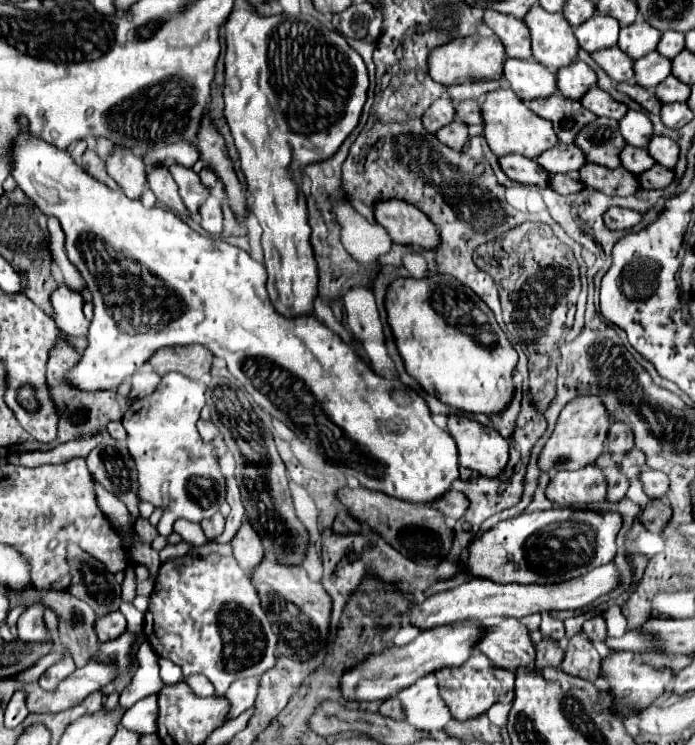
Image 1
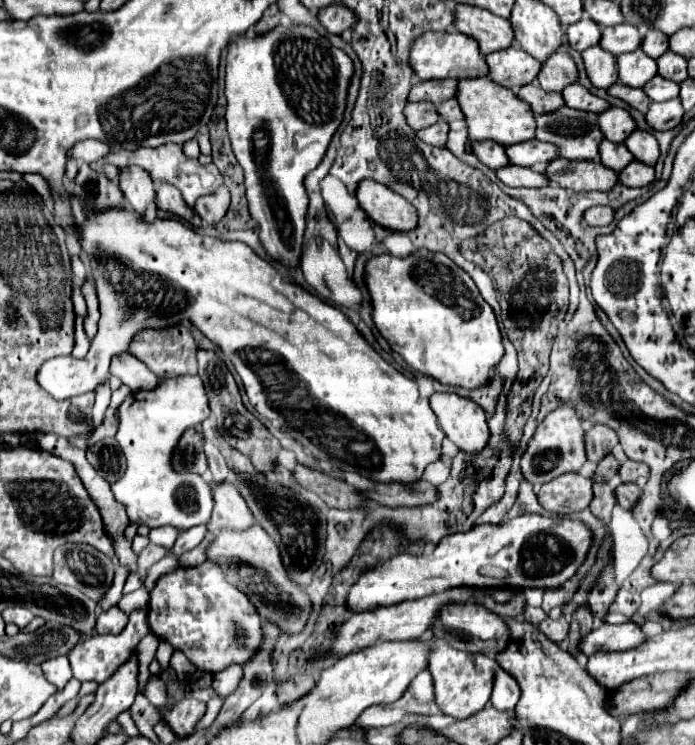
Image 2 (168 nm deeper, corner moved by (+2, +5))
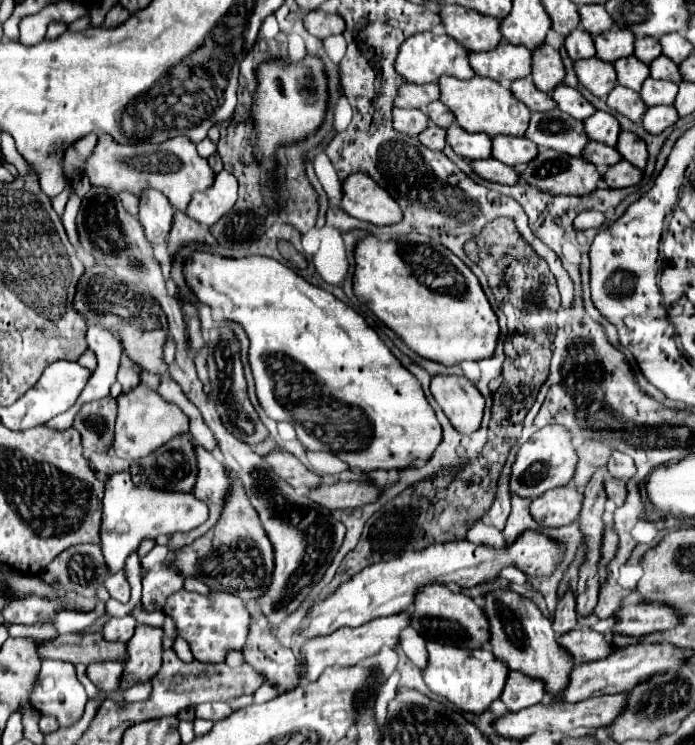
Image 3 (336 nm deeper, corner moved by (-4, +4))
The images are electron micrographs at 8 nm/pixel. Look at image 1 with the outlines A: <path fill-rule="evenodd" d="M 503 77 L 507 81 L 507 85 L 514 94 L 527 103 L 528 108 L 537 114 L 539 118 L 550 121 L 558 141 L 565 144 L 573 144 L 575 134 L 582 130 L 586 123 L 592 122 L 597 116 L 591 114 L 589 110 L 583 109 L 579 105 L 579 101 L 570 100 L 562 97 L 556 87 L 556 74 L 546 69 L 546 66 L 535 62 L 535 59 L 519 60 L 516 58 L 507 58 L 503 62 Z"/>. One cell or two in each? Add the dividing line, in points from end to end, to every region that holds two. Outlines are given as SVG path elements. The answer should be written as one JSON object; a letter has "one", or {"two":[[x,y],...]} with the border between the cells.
{"A":{"two":[[557,91],[545,97],[536,97],[527,103]]}}

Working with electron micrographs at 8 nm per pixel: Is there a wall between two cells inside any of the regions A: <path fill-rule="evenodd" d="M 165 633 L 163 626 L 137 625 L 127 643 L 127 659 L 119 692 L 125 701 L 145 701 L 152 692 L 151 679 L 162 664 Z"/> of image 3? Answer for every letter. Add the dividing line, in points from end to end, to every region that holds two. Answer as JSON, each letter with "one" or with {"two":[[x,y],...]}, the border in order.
{"A":{"two":[[150,681],[138,681],[127,686],[121,692]]}}

